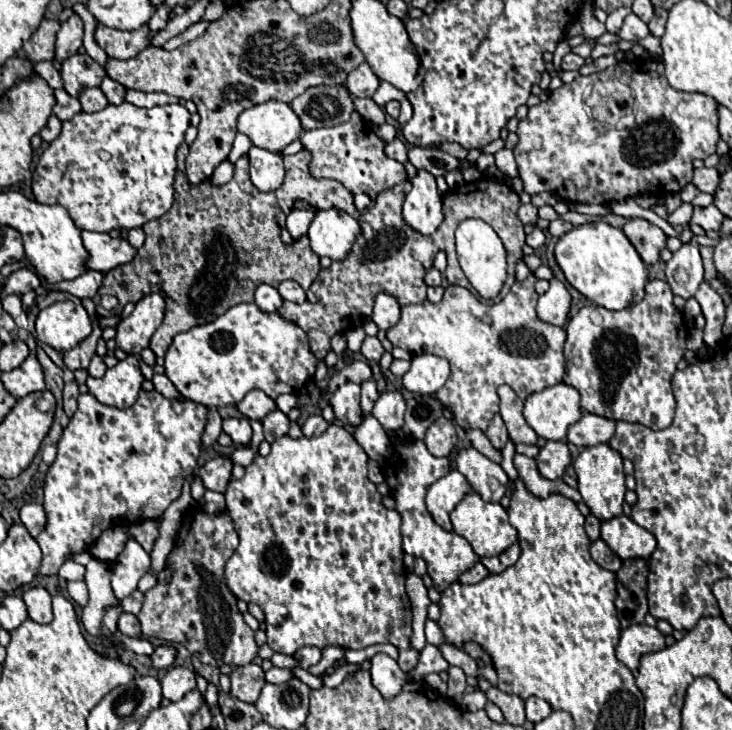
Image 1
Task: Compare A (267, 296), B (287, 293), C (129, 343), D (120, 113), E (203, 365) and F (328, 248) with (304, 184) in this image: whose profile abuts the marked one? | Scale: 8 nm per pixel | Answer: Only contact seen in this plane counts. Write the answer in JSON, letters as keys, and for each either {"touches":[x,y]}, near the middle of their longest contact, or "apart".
{"A":{"touches":[262,284]},"B":{"touches":[295,282]},"C":{"touches":[150,293]},"D":{"touches":[169,207]},"E":{"touches":[204,324]},"F":{"touches":[337,208]}}

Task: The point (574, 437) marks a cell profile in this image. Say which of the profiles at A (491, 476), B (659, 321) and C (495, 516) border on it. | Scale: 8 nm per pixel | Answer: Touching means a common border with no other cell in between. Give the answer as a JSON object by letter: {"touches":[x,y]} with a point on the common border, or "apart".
{"A":"apart","B":{"touches":[600,415]},"C":"apart"}

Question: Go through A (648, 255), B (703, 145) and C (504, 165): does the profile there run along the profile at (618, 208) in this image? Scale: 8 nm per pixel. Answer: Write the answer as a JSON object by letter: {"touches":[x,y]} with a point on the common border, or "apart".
{"A":{"touches":[652,224]},"B":{"touches":[620,199]},"C":"apart"}

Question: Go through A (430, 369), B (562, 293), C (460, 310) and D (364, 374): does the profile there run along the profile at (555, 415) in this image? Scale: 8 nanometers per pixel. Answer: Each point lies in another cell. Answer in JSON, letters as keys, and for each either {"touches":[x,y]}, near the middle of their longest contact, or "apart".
{"A":"apart","B":"apart","C":{"touches":[543,389]},"D":"apart"}

